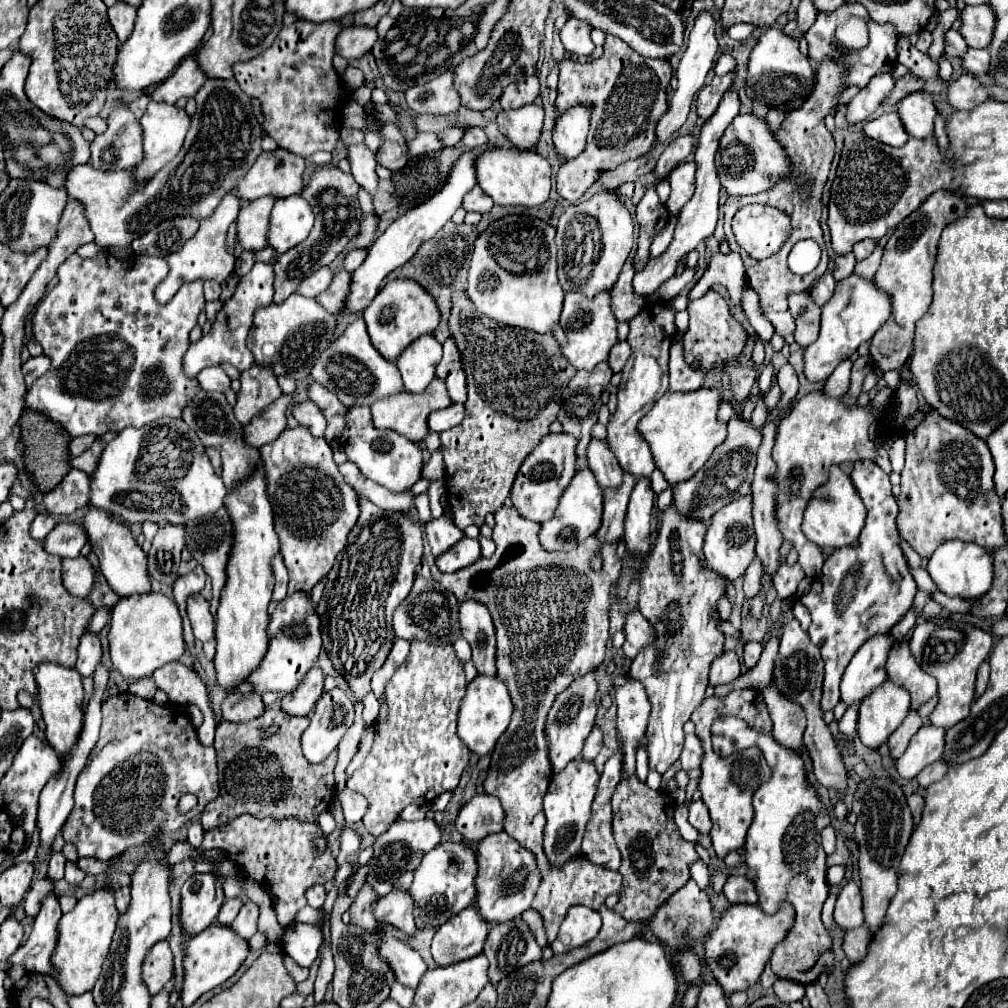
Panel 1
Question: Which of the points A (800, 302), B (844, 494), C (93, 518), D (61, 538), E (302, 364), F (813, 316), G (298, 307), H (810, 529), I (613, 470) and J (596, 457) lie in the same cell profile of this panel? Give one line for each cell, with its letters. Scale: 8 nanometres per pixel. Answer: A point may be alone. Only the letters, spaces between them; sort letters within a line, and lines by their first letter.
A F
B H
C
D
E G
I J

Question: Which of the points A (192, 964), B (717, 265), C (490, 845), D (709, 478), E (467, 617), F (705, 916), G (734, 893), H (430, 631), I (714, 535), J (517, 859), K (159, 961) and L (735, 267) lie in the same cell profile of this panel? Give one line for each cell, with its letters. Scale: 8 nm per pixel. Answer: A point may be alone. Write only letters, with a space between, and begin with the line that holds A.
A
B L
C J
D
E
F
G
H
I
K

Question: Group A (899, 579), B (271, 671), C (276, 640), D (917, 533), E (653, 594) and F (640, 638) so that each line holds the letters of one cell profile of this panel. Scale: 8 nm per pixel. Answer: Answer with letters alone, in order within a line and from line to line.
A
B C
D
E
F

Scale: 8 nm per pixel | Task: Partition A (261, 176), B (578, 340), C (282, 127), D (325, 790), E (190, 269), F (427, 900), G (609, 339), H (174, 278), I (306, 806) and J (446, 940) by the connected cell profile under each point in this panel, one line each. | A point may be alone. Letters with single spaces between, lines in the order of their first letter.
A
B G
C
D I
E H
F
J

